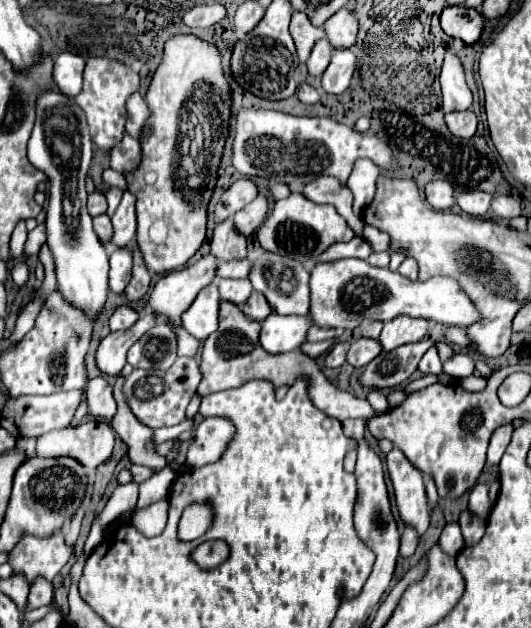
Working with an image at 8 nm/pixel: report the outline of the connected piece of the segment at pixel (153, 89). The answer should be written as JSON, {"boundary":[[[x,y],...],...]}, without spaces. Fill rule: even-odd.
{"boundary":[[[177,34],[167,40],[163,62],[157,68],[157,72],[151,80],[149,92],[145,96],[151,116],[147,118],[147,124],[143,126],[141,162],[133,172],[125,172],[127,190],[137,198],[137,202],[135,202],[137,244],[143,252],[147,268],[155,274],[163,274],[163,272],[181,268],[201,248],[201,244],[205,240],[207,208],[203,208],[203,204],[187,204],[187,200],[183,200],[183,192],[175,192],[175,176],[171,176],[171,172],[175,170],[175,156],[179,156],[179,152],[175,152],[175,148],[177,148],[177,138],[179,138],[179,112],[183,108],[183,100],[187,100],[187,96],[191,96],[191,92],[195,92],[196,88],[202,88],[205,92],[215,90],[215,96],[219,96],[219,92],[227,92],[227,86],[229,86],[229,81],[226,76],[223,76],[223,70],[221,70],[219,50],[213,44],[201,40],[193,34]]]}

